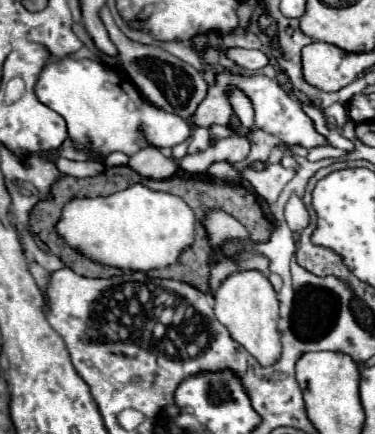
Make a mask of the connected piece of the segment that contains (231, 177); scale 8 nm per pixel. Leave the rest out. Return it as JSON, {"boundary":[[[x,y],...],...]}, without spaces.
{"boundary":[[[224,161],[212,163],[212,165],[208,167],[208,173],[210,173],[214,179],[222,179],[222,181],[226,181],[226,183],[240,183],[240,181],[242,181],[242,177],[234,171],[234,167],[232,167],[230,163],[224,163]]]}

